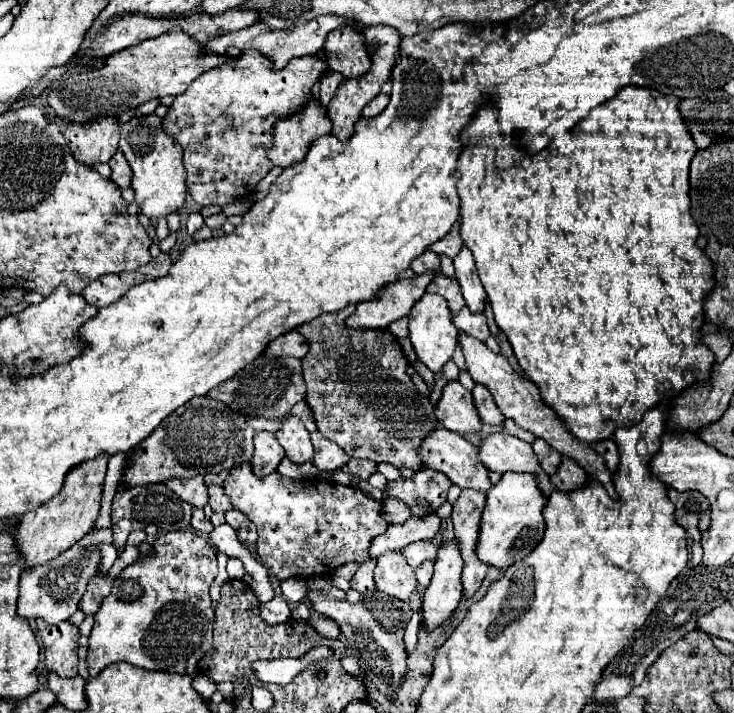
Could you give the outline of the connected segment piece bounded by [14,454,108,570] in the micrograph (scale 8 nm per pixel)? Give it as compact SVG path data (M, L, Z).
M100 454L72 468L72 472L64 480L64 486L56 498L36 508L36 512L28 512L20 518L20 524L14 532L14 540L18 544L18 556L22 562L22 570L30 570L32 566L42 566L44 562L50 562L52 558L68 550L72 544L76 544L80 538L84 538L88 530L94 528L94 522L100 512L106 462L108 462L108 456Z

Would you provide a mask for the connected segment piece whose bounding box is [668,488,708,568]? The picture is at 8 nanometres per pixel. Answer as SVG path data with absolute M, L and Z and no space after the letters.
M668 488L668 498L676 506L676 524L680 524L692 538L692 554L690 554L690 566L696 568L702 560L703 549L700 548L700 530L698 520L702 512L708 508L708 500L700 492L678 492Z

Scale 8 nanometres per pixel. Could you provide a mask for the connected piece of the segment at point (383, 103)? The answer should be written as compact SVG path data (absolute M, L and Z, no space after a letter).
M378 94L378 96L364 108L364 116L366 116L366 118L378 116L378 114L388 106L388 102L390 102L390 98L388 98L386 94Z

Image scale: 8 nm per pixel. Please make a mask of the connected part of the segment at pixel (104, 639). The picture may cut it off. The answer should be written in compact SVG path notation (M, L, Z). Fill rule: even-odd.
M188 528L162 534L154 550L154 556L138 556L134 564L122 570L112 592L94 614L86 658L90 676L112 662L128 662L144 670L194 674L196 662L212 648L214 610L208 590L218 574L212 544Z

